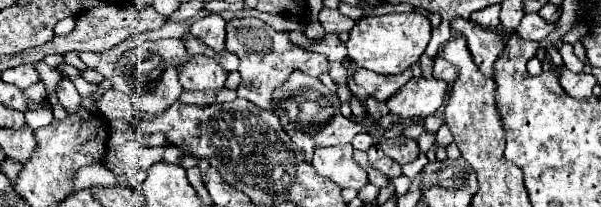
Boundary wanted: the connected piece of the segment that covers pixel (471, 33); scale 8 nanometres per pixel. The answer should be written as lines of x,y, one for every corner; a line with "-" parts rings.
453,18
451,28
455,32
459,32
461,36
465,36
465,40
469,44
469,52
473,56
473,62
477,64
481,74
491,78
493,62
501,56
501,52
505,48
503,36
497,34
497,32
485,30
479,24
465,20
465,18

